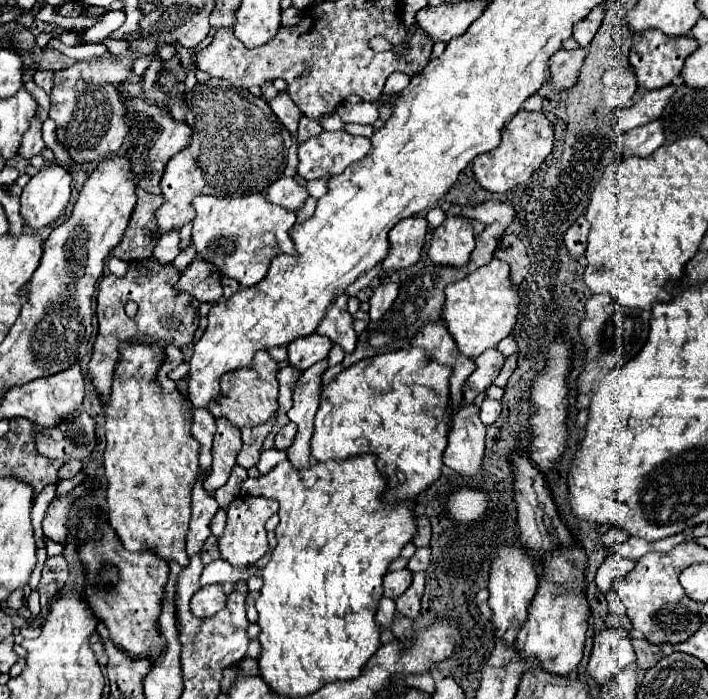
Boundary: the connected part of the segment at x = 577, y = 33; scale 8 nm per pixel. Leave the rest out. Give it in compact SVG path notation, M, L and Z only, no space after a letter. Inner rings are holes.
M597 5L583 21L575 23L573 39L575 39L581 47L589 47L593 35L597 33L597 29L599 29L599 25L601 25L601 19L603 19L603 7Z

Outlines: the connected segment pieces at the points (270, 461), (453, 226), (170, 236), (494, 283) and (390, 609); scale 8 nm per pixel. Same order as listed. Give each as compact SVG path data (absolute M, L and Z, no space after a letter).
M267 449L267 451L261 453L259 463L257 463L257 469L259 469L261 475L265 475L265 473L269 473L277 463L281 463L281 461L285 461L285 459L287 459L287 453L285 453L285 451Z
M447 217L433 231L427 255L435 265L463 267L463 263L469 261L473 249L475 249L473 227L461 217Z
M179 231L161 235L161 239L159 239L159 243L155 245L155 251L153 251L155 261L157 261L159 265L167 265L167 263L171 263L171 261L179 255L177 245L179 245Z
M491 259L487 265L475 269L465 279L459 279L445 289L445 305L441 319L447 325L447 331L457 343L459 353L465 357L479 357L485 349L495 347L505 339L517 319L519 295L509 281L509 265L499 259Z
M383 597L381 603L379 603L379 609L377 609L377 617L375 617L375 621L377 621L381 627L391 629L393 621L395 621L395 615L397 615L397 611L395 611L395 601Z

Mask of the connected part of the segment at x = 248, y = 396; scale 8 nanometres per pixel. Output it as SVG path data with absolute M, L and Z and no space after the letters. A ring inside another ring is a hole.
M259 351L253 357L253 365L247 369L237 369L231 373L225 373L221 379L221 397L211 401L211 405L207 407L211 415L215 417L227 417L235 427L243 427L243 425L261 425L265 423L271 413L277 409L277 375L279 365L277 361L267 353L267 351Z

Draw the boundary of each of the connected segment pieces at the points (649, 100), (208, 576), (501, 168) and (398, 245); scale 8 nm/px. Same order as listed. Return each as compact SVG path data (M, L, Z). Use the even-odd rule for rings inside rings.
M663 87L657 91L645 91L643 97L639 93L635 93L631 107L621 109L615 113L615 125L621 133L629 133L631 129L637 129L641 125L647 125L649 121L659 119L663 107L667 105L667 101L671 99L675 87Z
M215 559L211 561L209 565L203 567L203 573L201 573L201 579L199 583L201 585L211 585L211 583L235 583L239 579L249 579L251 575L255 575L257 567L233 567L233 565L227 565L227 561L223 559Z
M519 111L511 123L503 129L503 137L497 149L479 155L473 161L473 173L477 183L491 193L507 193L517 185L523 185L531 179L533 171L545 161L545 157L553 149L553 123L545 117L545 113L535 111Z
M409 217L399 221L389 231L389 255L381 263L383 269L405 269L419 261L421 249L425 245L427 221L425 217Z

